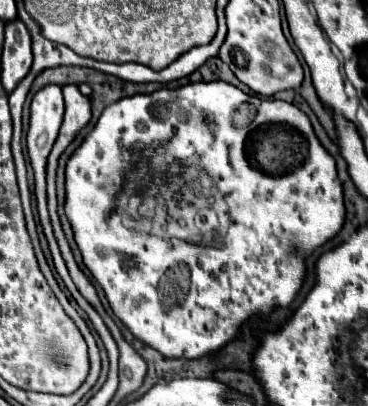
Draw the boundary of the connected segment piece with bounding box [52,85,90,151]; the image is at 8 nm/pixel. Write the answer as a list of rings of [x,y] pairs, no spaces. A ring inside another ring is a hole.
[[[64,85],[62,93],[66,103],[66,113],[52,151],[64,151],[68,143],[74,139],[74,135],[90,121],[90,99],[84,97],[76,85]]]

